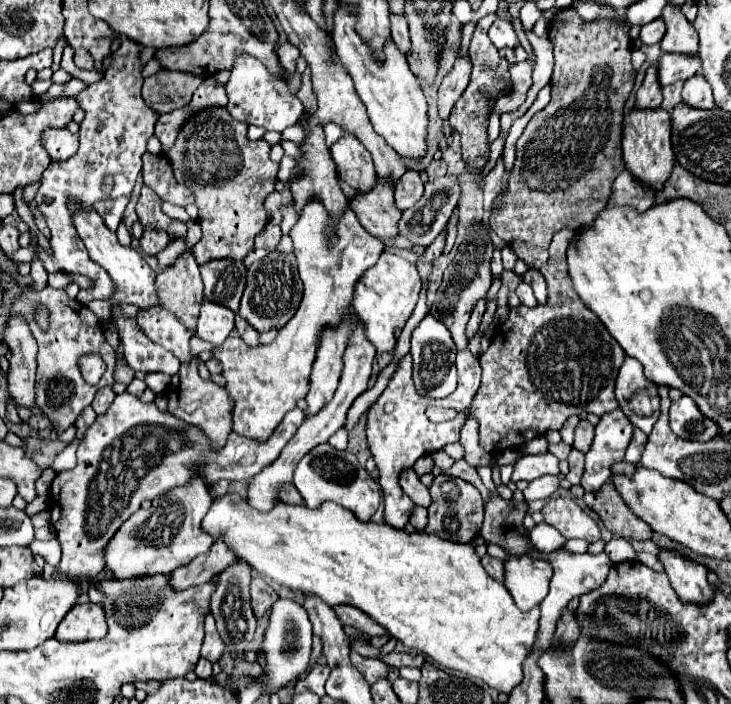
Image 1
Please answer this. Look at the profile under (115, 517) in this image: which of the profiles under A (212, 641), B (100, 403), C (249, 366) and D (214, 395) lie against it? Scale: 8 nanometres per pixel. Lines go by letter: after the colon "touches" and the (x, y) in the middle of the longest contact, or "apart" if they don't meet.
A: apart
B: touches (108, 406)
C: touches (271, 433)
D: touches (200, 429)

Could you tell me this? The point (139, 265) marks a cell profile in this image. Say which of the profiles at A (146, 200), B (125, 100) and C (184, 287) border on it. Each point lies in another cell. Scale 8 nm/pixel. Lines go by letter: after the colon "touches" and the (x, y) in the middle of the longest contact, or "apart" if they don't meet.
A: apart
B: touches (83, 241)
C: touches (155, 290)

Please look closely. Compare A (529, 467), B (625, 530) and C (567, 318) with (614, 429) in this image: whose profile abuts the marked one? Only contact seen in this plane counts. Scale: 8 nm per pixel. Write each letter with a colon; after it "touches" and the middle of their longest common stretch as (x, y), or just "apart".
A: apart
B: touches (600, 488)
C: touches (609, 411)

